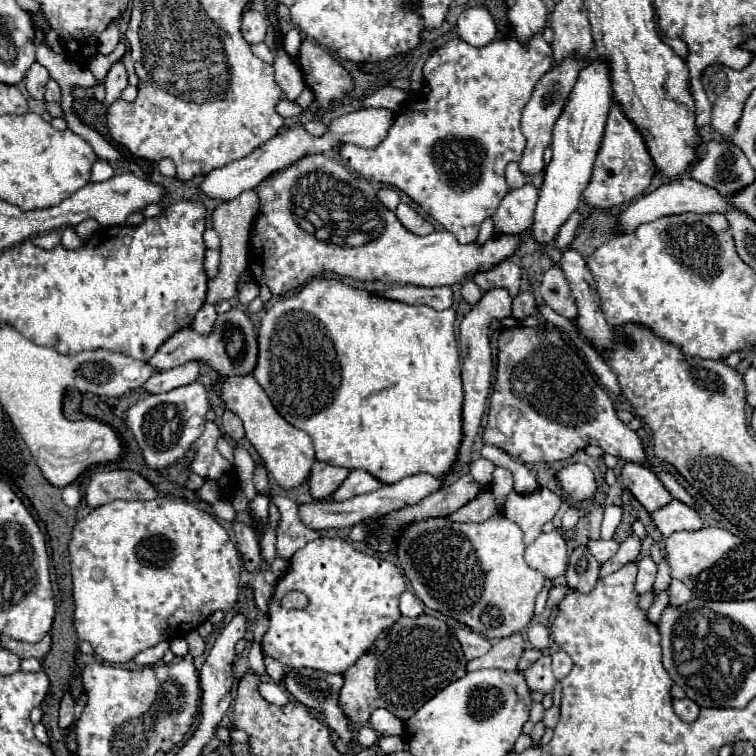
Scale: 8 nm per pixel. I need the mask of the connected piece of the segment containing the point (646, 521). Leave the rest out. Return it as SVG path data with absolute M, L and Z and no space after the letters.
M625 489L625 491L623 491L623 525L615 531L615 539L617 539L619 535L627 535L627 533L631 533L629 525L631 525L635 519L643 521L643 525L645 525L647 533L657 541L657 545L659 545L659 547L663 547L665 537L663 537L663 535L661 535L661 531L655 527L655 523L653 523L651 515L645 511L645 507L641 507L641 503L639 503L637 499L635 499L635 497Z

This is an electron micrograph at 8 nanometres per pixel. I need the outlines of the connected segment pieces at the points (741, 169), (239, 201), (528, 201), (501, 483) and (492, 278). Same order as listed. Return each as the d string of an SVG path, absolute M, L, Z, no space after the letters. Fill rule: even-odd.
M711 141L707 145L705 155L691 167L689 173L693 179L697 179L705 185L717 187L717 191L721 191L723 195L731 195L733 191L737 191L737 187L745 187L745 183L753 183L753 179L755 179L755 171L749 165L749 161L745 159L745 155L741 153L741 149L729 141Z
M243 191L239 197L221 203L213 215L213 227L221 237L221 265L217 279L209 281L207 291L207 303L219 303L223 299L231 299L237 295L237 279L247 269L247 245L249 245L249 231L253 225L253 219L257 215L257 195L255 191Z
M523 185L509 191L493 215L495 235L519 235L521 231L529 229L533 223L535 203L537 187L533 185Z
M497 467L495 473L493 473L493 489L491 489L491 493L495 497L495 503L497 503L499 511L503 511L505 501L507 501L511 491L513 491L513 477L511 477L511 473L507 469Z
M505 259L487 271L473 273L473 281L483 291L489 291L493 287L505 287L505 289L509 289L509 293L513 297L519 293L519 279L521 279L521 271L513 259Z

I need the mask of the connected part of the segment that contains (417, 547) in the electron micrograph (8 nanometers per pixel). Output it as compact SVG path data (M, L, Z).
M503 513L493 515L485 523L447 523L445 517L435 517L405 527L397 545L397 559L413 585L415 595L429 609L457 619L489 639L501 639L515 635L529 625L533 619L535 597L545 585L545 577L525 563L523 547L521 527L509 521Z

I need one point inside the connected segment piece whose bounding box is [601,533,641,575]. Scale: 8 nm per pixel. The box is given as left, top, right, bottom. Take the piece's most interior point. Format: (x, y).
(630, 548)

